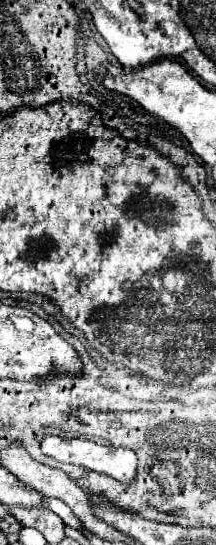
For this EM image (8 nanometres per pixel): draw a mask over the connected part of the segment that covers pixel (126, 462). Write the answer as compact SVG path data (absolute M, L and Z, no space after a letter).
M46 435L42 439L42 451L56 461L82 465L86 469L114 477L120 483L130 483L136 475L136 455L132 449L104 447L88 439L66 439L58 435Z

